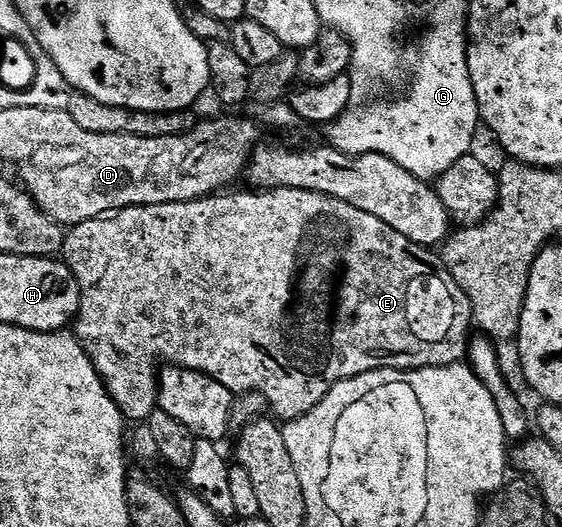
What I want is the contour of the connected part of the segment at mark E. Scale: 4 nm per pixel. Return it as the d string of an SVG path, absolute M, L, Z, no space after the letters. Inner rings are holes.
M271 188L269 190L245 190L246 192L238 192L235 196L226 196L227 194L211 194L202 197L201 200L189 200L188 202L172 202L171 204L149 204L148 206L136 206L135 208L122 208L113 214L105 216L97 216L94 220L89 220L83 224L75 224L65 233L60 253L61 259L70 267L70 272L76 278L78 283L78 314L72 321L73 339L78 341L78 345L82 347L82 355L86 356L92 362L92 366L96 370L96 374L102 380L103 387L106 388L106 395L109 403L117 408L119 417L130 420L149 421L150 415L156 410L158 402L158 389L160 387L159 379L156 377L156 368L154 372L154 360L163 360L161 363L166 366L176 368L187 368L193 372L204 374L208 378L212 378L216 382L220 382L220 386L224 386L229 392L235 394L245 394L248 392L259 392L264 397L268 405L269 411L273 413L279 421L289 422L291 420L299 420L304 414L308 414L315 408L319 402L326 397L327 392L334 387L335 384L342 380L351 380L360 374L368 374L375 372L381 368L401 368L403 370L413 370L416 368L439 368L440 366L448 366L465 361L468 356L468 345L472 339L472 321L474 311L470 309L470 299L464 294L464 290L460 290L460 286L450 278L450 271L441 259L431 249L422 247L421 244L412 242L408 238L404 238L404 234L396 234L396 230L392 230L392 226L388 226L388 222L380 222L380 218L375 218L373 214L364 214L364 210L356 210L356 206L348 206L348 202L340 202L340 198L332 198L328 194L320 194L312 190L292 190L291 188Z

